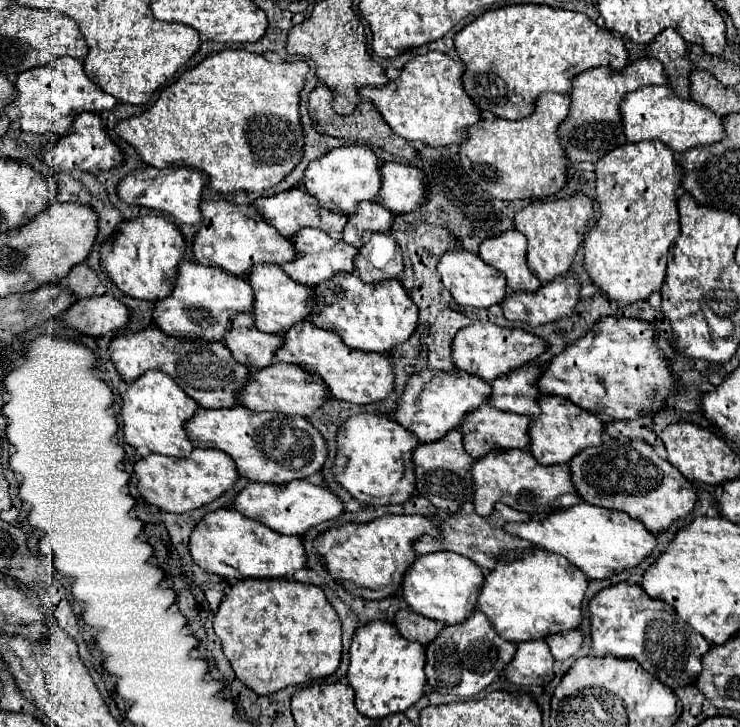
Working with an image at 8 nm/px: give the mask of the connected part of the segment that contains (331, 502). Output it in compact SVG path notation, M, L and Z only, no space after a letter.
M294 480L286 484L262 484L250 482L244 490L240 490L234 498L234 510L244 514L246 518L258 520L264 526L270 526L280 534L304 534L308 528L332 520L344 512L342 502L324 486L316 486L308 480Z

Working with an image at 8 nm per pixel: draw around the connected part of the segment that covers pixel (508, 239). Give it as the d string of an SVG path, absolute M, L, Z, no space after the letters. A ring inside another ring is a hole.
M506 230L480 244L478 256L506 276L508 288L514 292L534 292L540 280L526 266L526 238L518 230Z

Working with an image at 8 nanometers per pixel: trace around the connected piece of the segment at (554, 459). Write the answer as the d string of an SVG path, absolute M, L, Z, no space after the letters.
M540 396L538 406L540 414L530 422L530 452L538 464L564 464L584 448L602 444L604 422L596 414L574 406L562 396Z

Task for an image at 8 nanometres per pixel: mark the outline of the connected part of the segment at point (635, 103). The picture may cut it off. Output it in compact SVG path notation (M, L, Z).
M648 86L634 90L624 96L620 104L622 116L622 130L628 142L642 142L642 140L658 140L666 144L674 152L686 152L696 146L714 144L724 138L722 118L714 116L710 108L700 106L692 100L678 98L668 86Z

